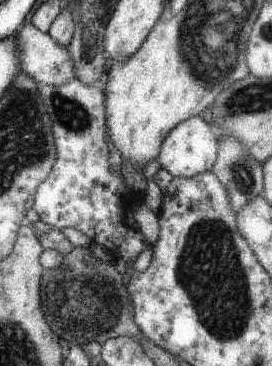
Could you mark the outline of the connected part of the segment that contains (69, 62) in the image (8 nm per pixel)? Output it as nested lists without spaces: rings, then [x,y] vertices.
[[[31,23],[23,25],[16,33],[21,45],[21,70],[45,85],[62,87],[72,79],[76,79],[76,67],[66,46],[56,43],[48,32],[41,32]]]

